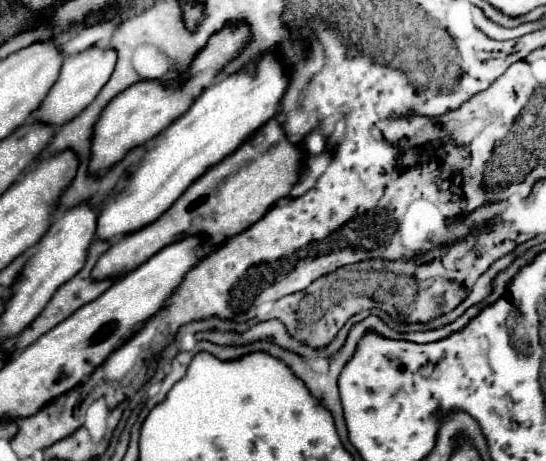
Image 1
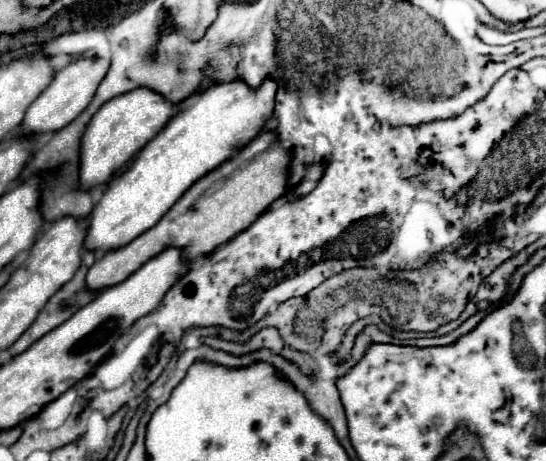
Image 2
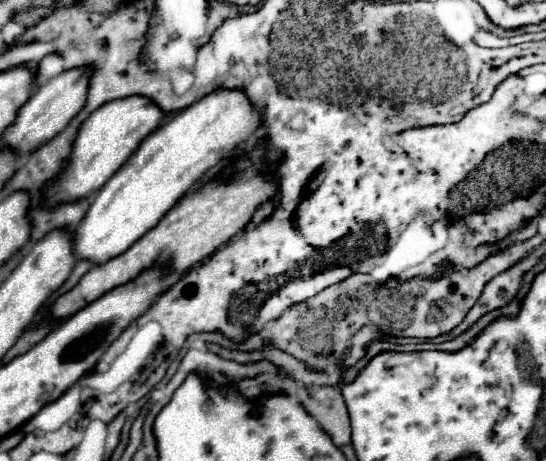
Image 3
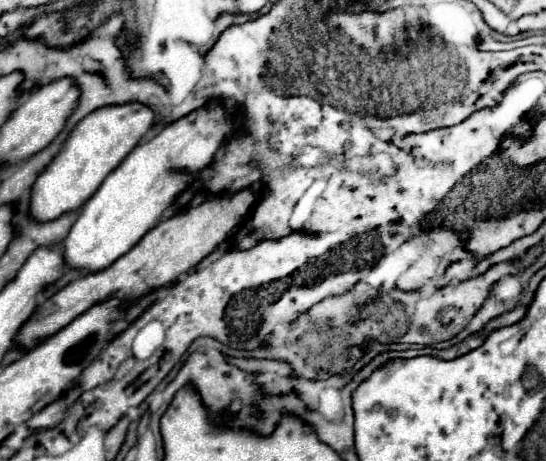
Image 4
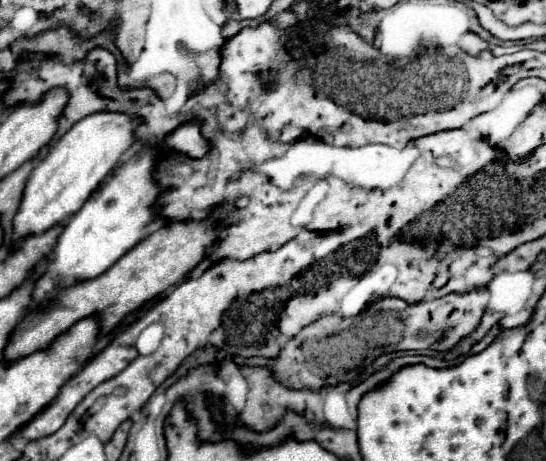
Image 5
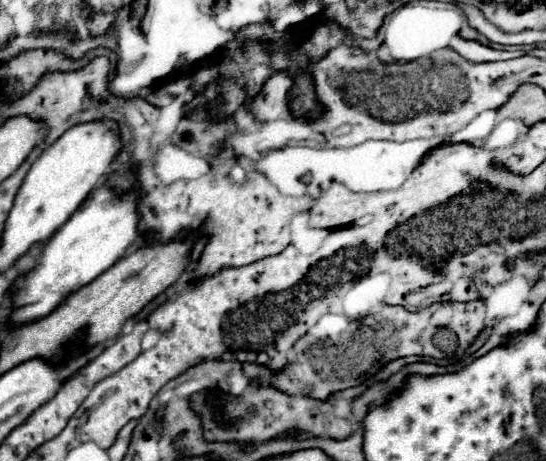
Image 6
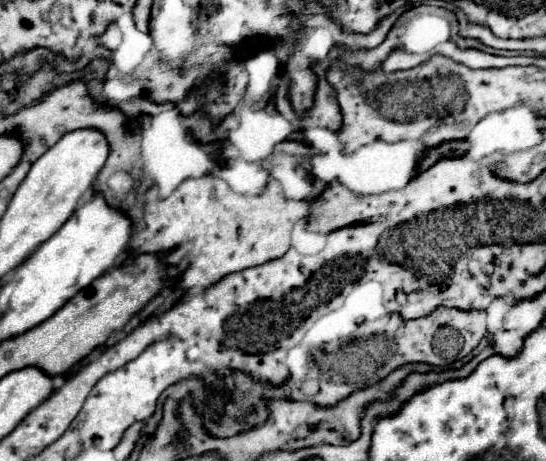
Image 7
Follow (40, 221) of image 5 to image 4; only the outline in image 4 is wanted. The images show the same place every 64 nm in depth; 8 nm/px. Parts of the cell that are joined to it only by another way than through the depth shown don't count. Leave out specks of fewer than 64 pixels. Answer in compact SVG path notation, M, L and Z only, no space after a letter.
M140 102L104 106L80 120L80 124L76 124L76 128L70 132L56 160L48 164L48 168L32 186L30 214L36 220L46 222L58 218L64 212L78 210L100 188L104 178L118 168L128 152L132 152L140 138L154 126L154 120L156 116L152 108Z

